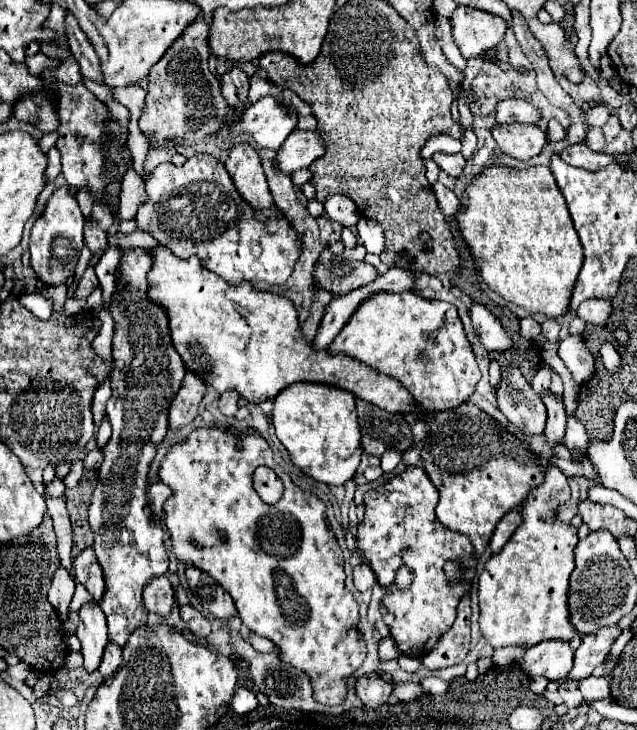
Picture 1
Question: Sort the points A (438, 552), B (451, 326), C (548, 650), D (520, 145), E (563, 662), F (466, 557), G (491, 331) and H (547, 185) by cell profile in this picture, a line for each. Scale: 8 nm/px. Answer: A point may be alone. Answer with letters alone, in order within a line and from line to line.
A F
B
C E
D
G
H

